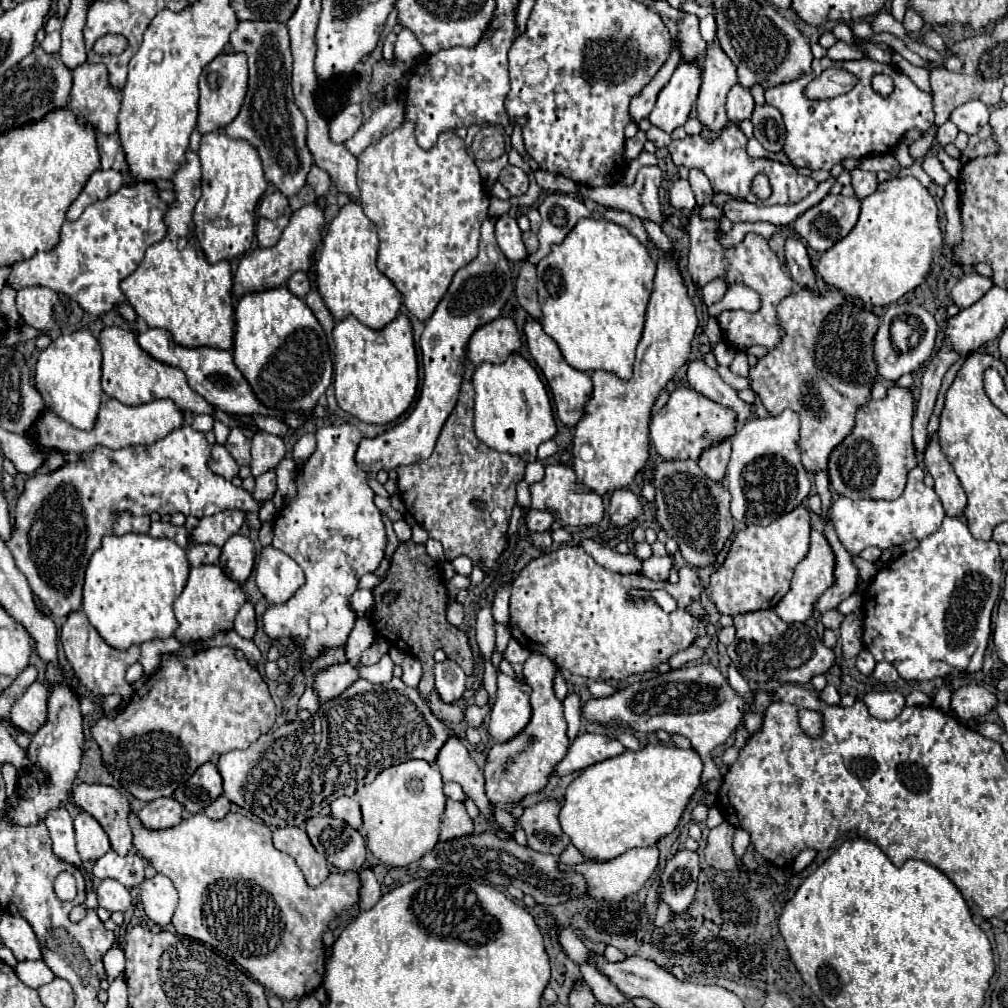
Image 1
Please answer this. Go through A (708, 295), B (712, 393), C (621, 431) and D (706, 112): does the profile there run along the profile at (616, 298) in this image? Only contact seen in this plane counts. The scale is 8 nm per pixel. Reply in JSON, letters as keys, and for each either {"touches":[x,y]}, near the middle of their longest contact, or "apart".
{"A":"apart","B":"apart","C":{"touches":[639,339]},"D":"apart"}

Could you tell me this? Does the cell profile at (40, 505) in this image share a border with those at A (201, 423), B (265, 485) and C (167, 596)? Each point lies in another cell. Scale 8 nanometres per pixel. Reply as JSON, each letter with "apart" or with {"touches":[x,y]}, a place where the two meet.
{"A":{"touches":[197,430]},"B":{"touches":[253,499]},"C":{"touches":[86,568]}}

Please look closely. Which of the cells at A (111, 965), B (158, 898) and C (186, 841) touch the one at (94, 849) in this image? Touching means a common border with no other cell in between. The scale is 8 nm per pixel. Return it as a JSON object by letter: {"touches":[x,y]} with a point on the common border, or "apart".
{"A":"apart","B":"apart","C":"apart"}

